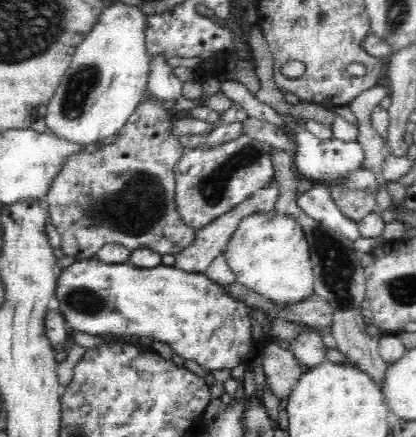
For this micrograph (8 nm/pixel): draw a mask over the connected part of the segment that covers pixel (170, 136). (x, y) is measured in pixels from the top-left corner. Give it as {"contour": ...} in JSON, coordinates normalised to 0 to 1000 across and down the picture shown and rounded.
{"contour":[[[370,220],[341,224],[279,307],[269,330],[231,339],[221,348],[163,355],[147,371],[147,387],[120,419],[113,449],[120,508],[147,540],[144,570],[156,586],[178,586],[183,597],[226,593],[233,577],[260,556],[281,556],[310,570],[358,568],[380,581],[428,581],[469,551],[471,529],[435,506],[421,465],[421,398],[416,382],[433,366],[445,339],[409,293],[399,293],[394,227]]]}

